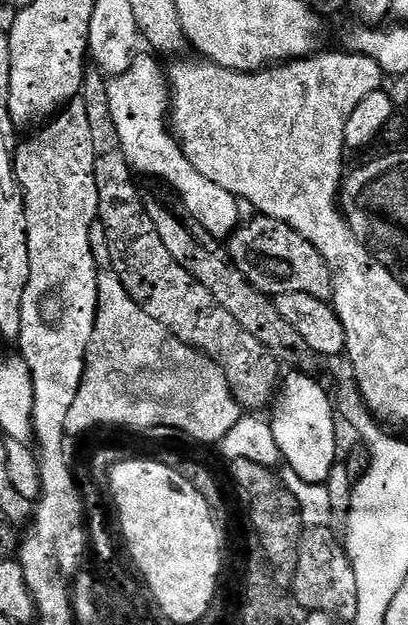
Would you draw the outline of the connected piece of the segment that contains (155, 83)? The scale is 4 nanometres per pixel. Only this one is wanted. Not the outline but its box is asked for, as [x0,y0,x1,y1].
[108,55,242,238]

